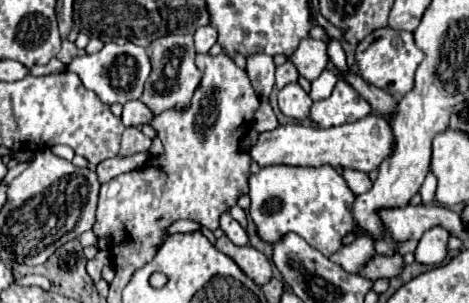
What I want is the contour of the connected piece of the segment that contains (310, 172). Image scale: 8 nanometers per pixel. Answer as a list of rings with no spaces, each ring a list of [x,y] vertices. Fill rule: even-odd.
[[[266,166],[248,178],[248,186],[248,196],[252,200],[250,218],[256,224],[260,240],[272,246],[280,242],[284,234],[296,232],[312,248],[320,250],[324,256],[330,256],[342,248],[342,238],[354,232],[356,222],[352,216],[352,204],[356,196],[332,166]]]

